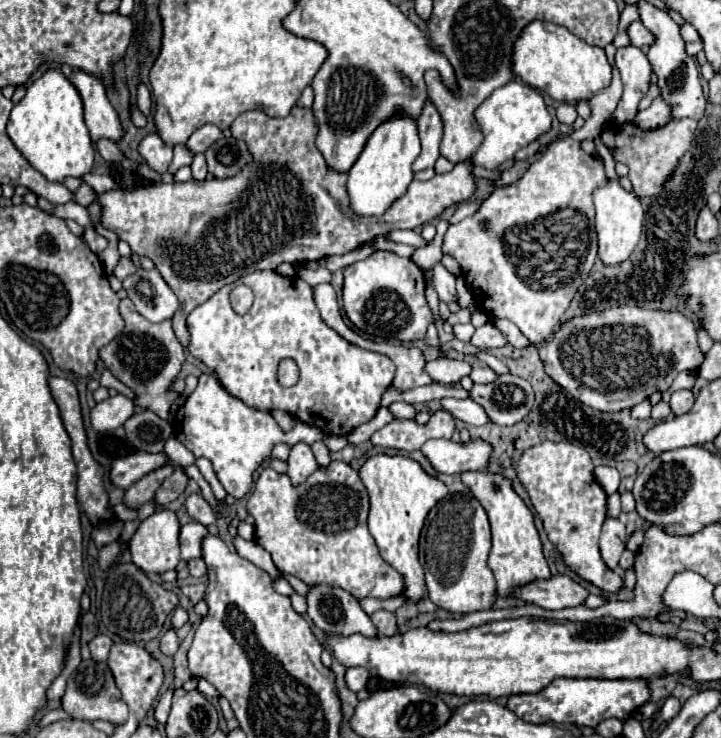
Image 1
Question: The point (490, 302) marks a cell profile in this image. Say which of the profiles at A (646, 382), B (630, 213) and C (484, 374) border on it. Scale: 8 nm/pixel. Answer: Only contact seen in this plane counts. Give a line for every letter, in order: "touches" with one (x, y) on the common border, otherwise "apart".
A: touches (554, 332)
B: touches (594, 215)
C: apart

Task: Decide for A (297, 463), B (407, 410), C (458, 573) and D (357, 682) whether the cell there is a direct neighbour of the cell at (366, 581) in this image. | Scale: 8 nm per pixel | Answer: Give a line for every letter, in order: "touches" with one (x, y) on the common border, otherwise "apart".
A: touches (303, 482)
B: apart
C: apart
D: apart

